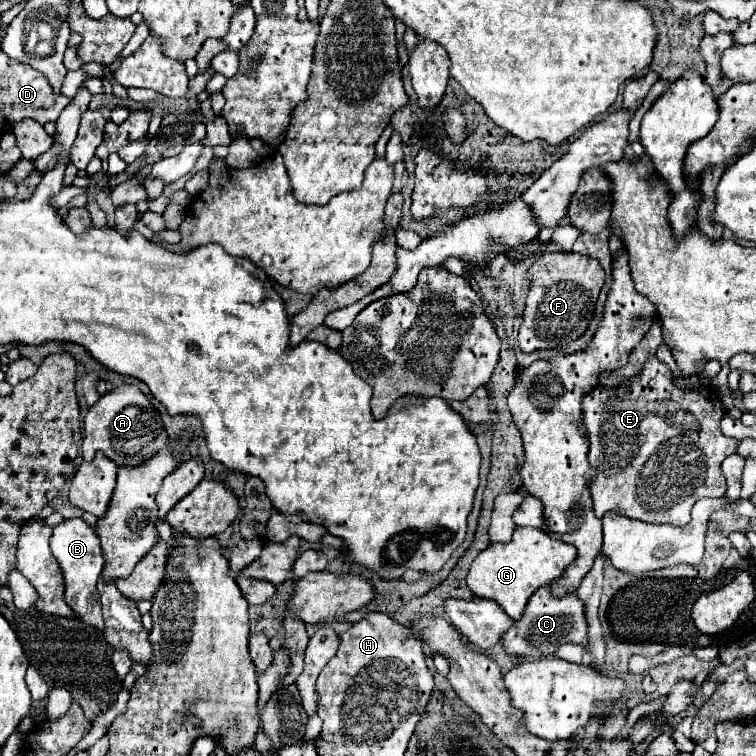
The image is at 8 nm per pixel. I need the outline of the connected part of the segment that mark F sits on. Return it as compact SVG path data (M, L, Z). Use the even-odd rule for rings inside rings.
M546 253L532 263L528 275L532 283L522 311L522 325L518 333L520 349L524 353L558 349L580 339L594 317L596 301L604 285L604 269L600 263L580 253Z

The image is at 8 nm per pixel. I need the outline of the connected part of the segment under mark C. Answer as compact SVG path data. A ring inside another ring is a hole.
M548 585L540 587L528 601L520 621L514 621L514 625L502 635L502 647L508 655L514 655L518 659L538 659L538 657L550 657L556 647L564 643L578 643L586 645L586 619L582 601L576 595L564 595L554 597L548 589Z

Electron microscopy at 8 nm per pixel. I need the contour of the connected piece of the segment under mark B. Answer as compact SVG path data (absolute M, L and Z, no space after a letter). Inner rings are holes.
M64 519L54 527L52 533L52 555L58 561L62 575L64 575L64 589L66 589L66 603L74 609L74 613L88 625L104 629L102 611L100 611L100 597L96 591L96 581L100 577L104 557L100 549L100 539L94 529L84 519Z

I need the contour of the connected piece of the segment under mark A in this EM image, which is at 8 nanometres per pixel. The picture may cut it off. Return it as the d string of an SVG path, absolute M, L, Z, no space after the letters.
M122 385L106 395L102 395L84 417L84 441L82 457L92 461L96 451L102 451L116 465L136 467L142 465L148 457L154 457L160 449L168 447L170 439L162 425L160 413L150 403L150 399L134 385Z

